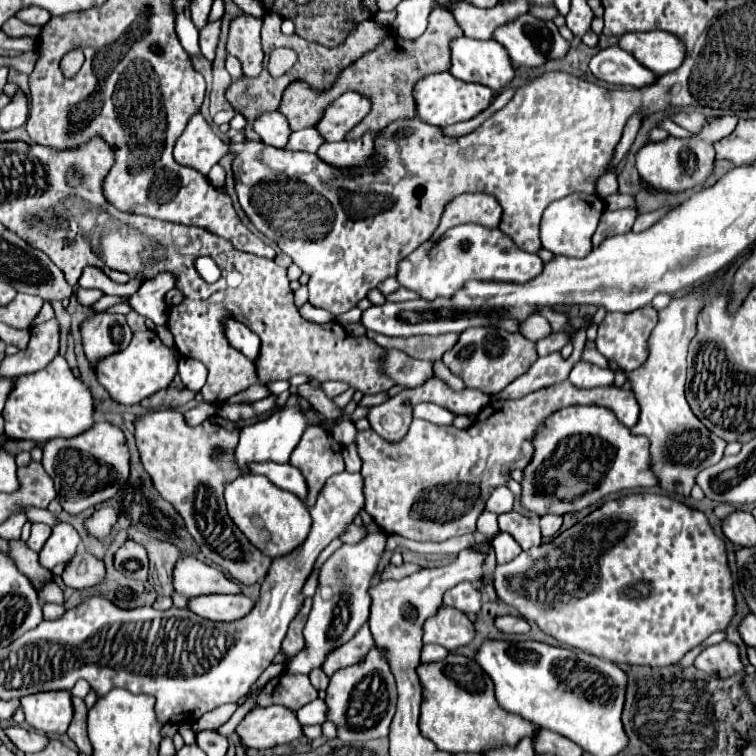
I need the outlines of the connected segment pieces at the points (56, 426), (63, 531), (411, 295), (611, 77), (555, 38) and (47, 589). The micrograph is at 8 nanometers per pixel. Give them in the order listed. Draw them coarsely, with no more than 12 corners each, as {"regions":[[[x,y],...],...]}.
{"regions":[[[62,354],[16,378],[8,438],[46,444],[94,426],[90,390]],[[56,522],[40,550],[40,564],[52,570],[70,560],[80,534],[68,522]],[[406,288],[386,296],[388,302],[414,300],[418,294]],[[618,46],[594,54],[590,72],[598,80],[642,88],[656,80]],[[522,14],[494,36],[516,66],[564,58],[570,42],[550,20]],[[53,580],[38,591],[41,604],[64,605],[62,589]]]}

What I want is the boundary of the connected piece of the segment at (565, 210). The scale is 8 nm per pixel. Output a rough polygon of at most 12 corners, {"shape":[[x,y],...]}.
{"shape":[[570,194],[542,216],[540,240],[556,256],[584,258],[604,202]]}

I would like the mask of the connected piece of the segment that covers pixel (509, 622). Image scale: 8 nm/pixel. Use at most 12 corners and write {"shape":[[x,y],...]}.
{"shape":[[500,616],[494,624],[504,634],[528,634],[526,620]]}

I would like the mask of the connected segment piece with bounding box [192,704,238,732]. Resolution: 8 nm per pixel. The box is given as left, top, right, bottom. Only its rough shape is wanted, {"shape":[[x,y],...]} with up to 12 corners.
{"shape":[[222,704],[192,724],[194,732],[216,730],[238,704]]}

